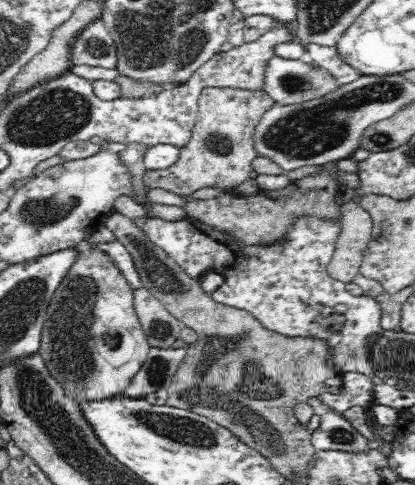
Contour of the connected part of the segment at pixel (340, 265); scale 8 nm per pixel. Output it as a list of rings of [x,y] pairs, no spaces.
[[[360,198],[348,200],[341,206],[341,233],[326,272],[333,279],[348,283],[359,272],[367,245],[372,239],[373,221],[370,212],[360,207]]]

